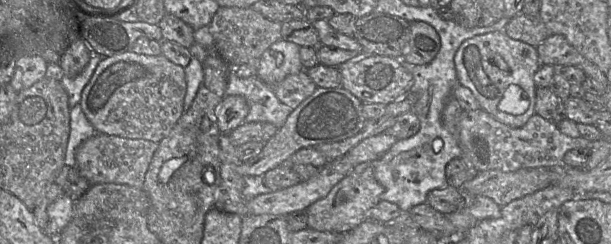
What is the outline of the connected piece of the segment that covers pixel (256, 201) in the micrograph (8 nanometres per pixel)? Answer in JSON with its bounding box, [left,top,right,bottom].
[247,155,355,215]

